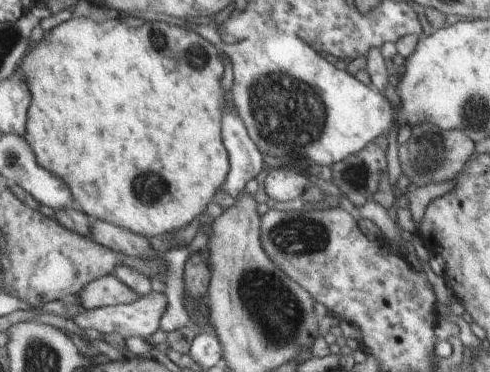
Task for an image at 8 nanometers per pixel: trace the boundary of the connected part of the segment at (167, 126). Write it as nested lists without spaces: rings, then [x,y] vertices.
[[[83,16],[75,17],[45,31],[43,39],[27,51],[17,70],[22,71],[31,87],[33,101],[28,109],[24,137],[35,152],[36,162],[66,182],[75,207],[89,217],[112,223],[144,238],[164,237],[189,225],[197,215],[205,212],[206,205],[224,184],[230,162],[222,140],[222,117],[226,106],[222,77],[225,68],[219,60],[219,49],[194,31],[173,23],[141,23],[141,27],[133,27],[121,21],[115,23],[115,19],[97,23]]]

